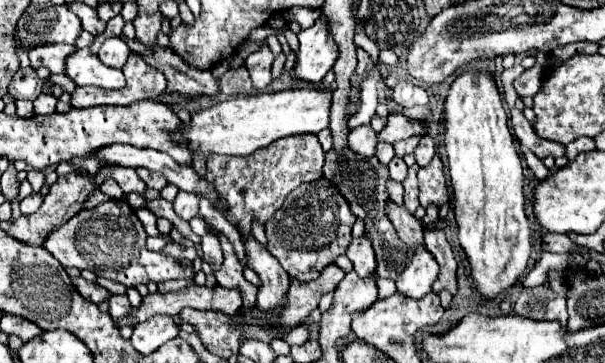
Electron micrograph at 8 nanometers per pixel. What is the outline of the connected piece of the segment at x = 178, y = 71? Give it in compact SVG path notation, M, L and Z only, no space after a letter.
M125 40L125 42L129 44L131 52L141 54L145 62L149 62L153 68L161 70L167 76L169 82L167 94L179 92L179 94L197 96L197 94L215 94L219 90L211 70L193 70L193 66L181 62L181 56L173 54L173 50L163 46L147 48L135 40Z

